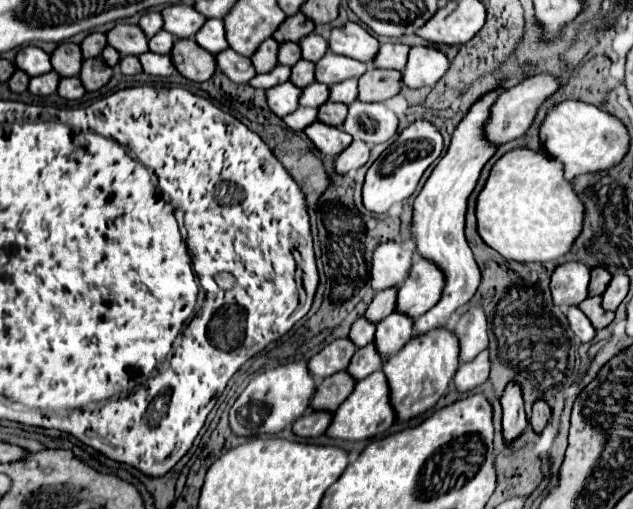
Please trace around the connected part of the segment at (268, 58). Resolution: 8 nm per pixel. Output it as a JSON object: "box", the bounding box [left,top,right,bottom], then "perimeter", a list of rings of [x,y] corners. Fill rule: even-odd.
{"box":[251,38,277,74],"perimeter":[[[273,38],[263,40],[261,46],[257,48],[257,52],[251,56],[251,62],[259,74],[269,72],[269,68],[273,68],[273,64],[277,64],[277,42]]]}

